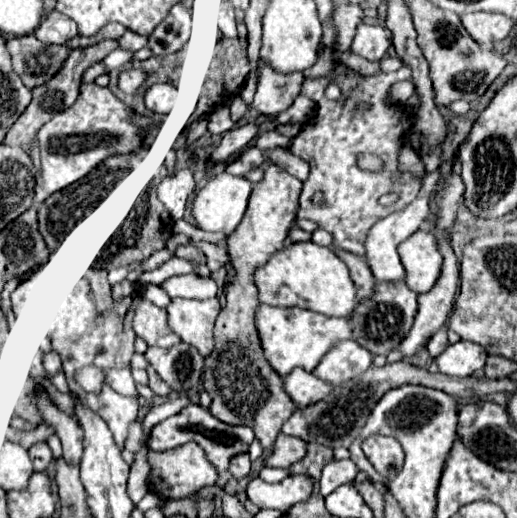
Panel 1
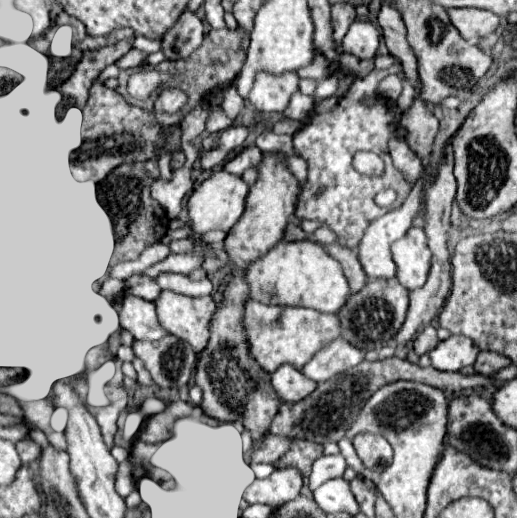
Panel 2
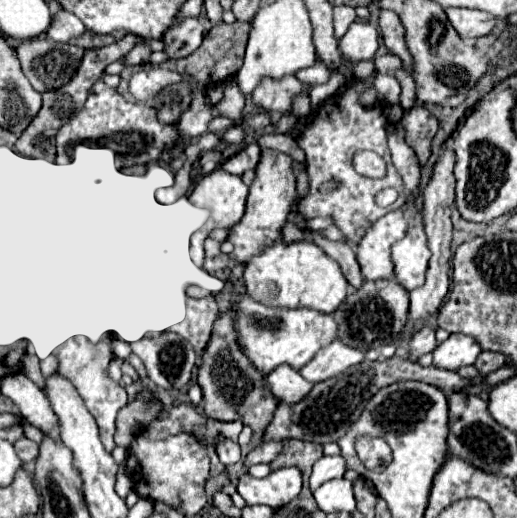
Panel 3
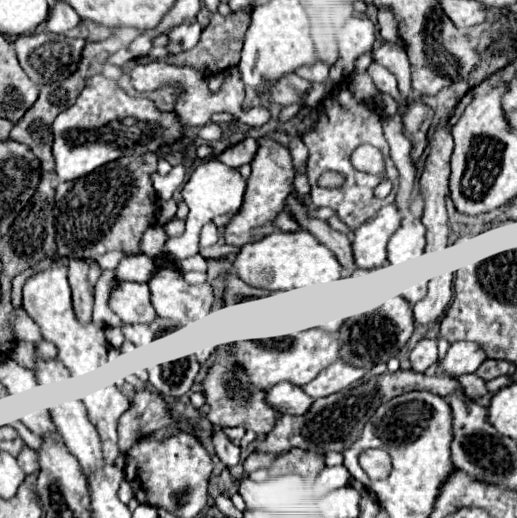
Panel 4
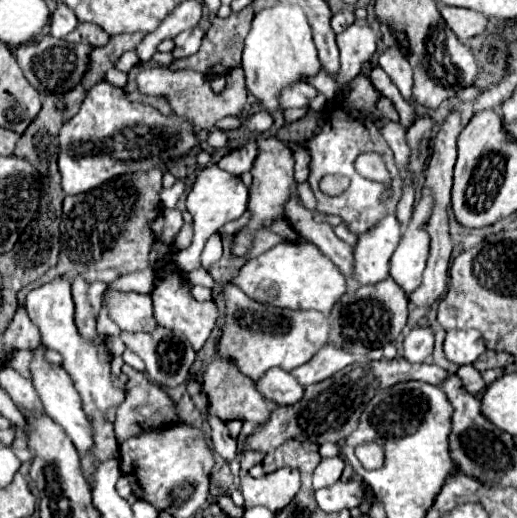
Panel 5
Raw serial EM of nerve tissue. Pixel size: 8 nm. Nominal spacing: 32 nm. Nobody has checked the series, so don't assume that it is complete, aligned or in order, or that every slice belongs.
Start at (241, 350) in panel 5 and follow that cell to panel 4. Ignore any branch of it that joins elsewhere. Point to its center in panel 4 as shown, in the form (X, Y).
(273, 355)

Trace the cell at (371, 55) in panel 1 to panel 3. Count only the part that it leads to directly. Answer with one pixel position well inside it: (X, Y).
(360, 42)

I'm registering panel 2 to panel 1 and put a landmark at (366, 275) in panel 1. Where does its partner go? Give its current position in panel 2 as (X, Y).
(360, 272)

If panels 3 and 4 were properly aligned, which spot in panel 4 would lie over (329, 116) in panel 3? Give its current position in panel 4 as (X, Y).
(327, 111)

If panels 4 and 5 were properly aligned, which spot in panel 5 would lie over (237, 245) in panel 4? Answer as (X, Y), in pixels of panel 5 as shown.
(241, 258)

